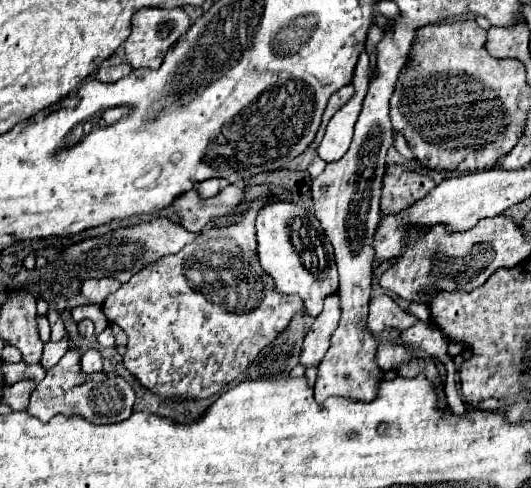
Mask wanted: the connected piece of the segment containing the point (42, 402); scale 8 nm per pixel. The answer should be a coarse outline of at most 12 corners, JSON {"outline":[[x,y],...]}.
{"outline":[[67,350],[27,412],[123,422],[135,392],[117,374],[83,374]]}

